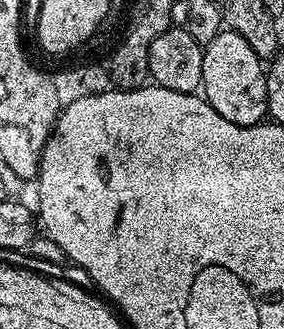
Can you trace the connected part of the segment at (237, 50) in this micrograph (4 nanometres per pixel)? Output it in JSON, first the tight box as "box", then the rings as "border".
{"box":[202,28,267,126],"border":[[[228,28],[203,47],[202,97],[225,120],[238,126],[257,126],[267,118],[265,104],[265,62],[234,30]]]}

